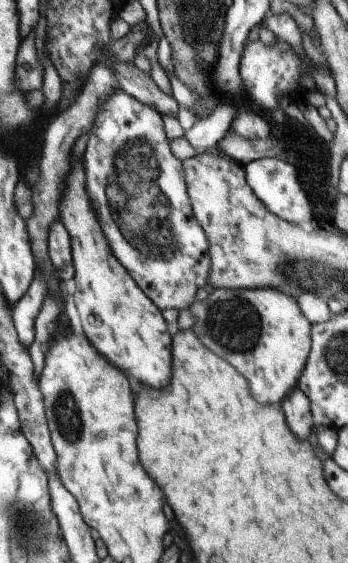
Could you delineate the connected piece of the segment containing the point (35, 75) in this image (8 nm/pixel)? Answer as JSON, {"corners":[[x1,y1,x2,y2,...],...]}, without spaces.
{"corners":[[31,31,19,47,17,79,19,79,17,85,23,91,33,91,43,87,43,67,39,63,39,55,35,49,35,31]]}

